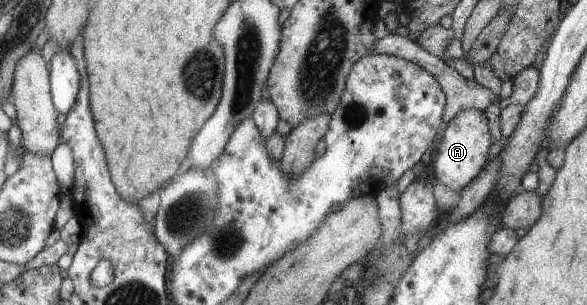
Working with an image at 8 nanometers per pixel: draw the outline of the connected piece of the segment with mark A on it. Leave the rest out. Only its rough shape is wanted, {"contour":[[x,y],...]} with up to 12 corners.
{"contour":[[456,113],[432,157],[435,181],[461,192],[488,160],[485,113]]}

